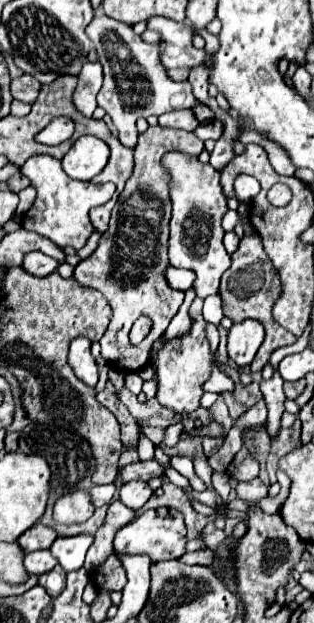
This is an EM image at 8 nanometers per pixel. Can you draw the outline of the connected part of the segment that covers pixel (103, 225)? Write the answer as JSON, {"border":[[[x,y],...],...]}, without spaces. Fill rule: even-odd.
{"border":[[[111,199],[111,201],[105,203],[103,207],[91,209],[89,217],[91,217],[91,225],[95,227],[95,231],[99,231],[99,233],[105,233],[105,231],[107,231],[107,223],[109,223],[109,215],[111,215],[113,205],[115,205],[115,201]]]}

